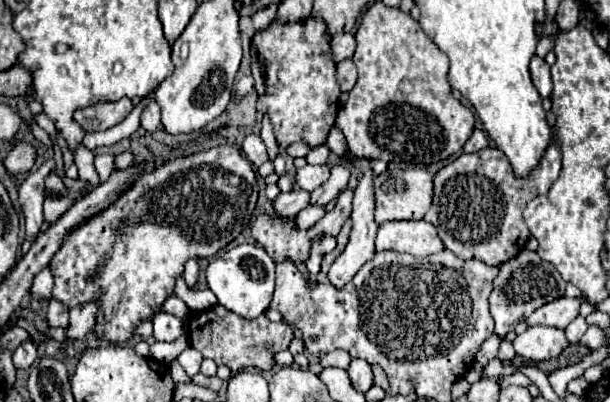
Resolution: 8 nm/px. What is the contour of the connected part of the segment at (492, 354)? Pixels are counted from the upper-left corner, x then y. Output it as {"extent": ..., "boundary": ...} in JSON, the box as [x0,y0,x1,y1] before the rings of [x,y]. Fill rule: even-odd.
{"extent":[474,334,500,372],"boundary":[[[492,334],[484,344],[482,344],[482,348],[480,348],[480,352],[476,354],[476,362],[474,362],[474,370],[478,370],[478,372],[482,372],[482,368],[484,368],[484,364],[486,362],[490,362],[492,358],[496,358],[496,354],[498,354],[498,346],[500,346],[500,338],[496,336],[496,334]]]}

